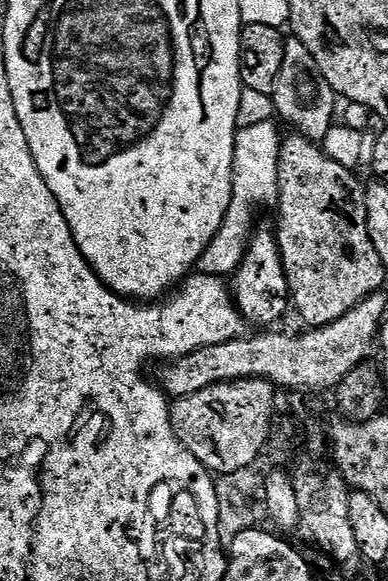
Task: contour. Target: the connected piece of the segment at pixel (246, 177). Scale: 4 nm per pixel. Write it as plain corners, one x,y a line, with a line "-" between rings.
272,120
253,127
239,129
236,137
236,153
233,156
232,199
223,227
216,232
215,239
197,261
198,272
212,277
228,278
236,274
245,260
248,239
254,230
255,213
278,202
278,163
281,159
282,134

